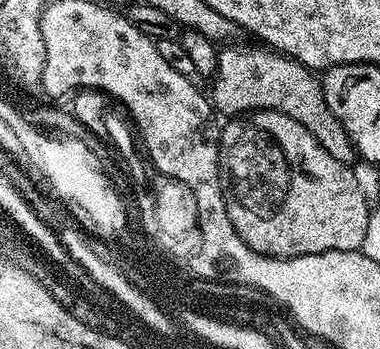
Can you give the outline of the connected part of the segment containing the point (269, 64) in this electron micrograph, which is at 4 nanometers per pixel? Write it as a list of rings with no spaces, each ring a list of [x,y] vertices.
[[[263,44],[255,45],[256,46],[228,46],[225,50],[223,47],[223,49],[217,53],[216,73],[213,74],[210,79],[210,85],[212,85],[212,94],[210,90],[211,105],[215,107],[219,113],[221,110],[222,113],[228,114],[224,116],[243,116],[249,112],[255,112],[257,110],[273,110],[274,112],[282,112],[286,116],[290,116],[290,120],[298,120],[298,124],[302,124],[302,128],[306,128],[306,132],[310,132],[314,136],[314,140],[318,140],[318,144],[322,144],[322,148],[326,148],[326,152],[330,152],[330,156],[334,156],[334,160],[347,162],[349,164],[355,163],[358,158],[356,149],[352,146],[351,140],[348,139],[346,128],[342,128],[342,124],[338,120],[338,116],[334,116],[334,112],[330,112],[330,108],[324,99],[324,88],[321,79],[317,77],[313,71],[309,70],[307,66],[303,66],[303,64],[297,62],[295,58],[290,58],[287,54],[281,54],[279,50],[271,49]]]

